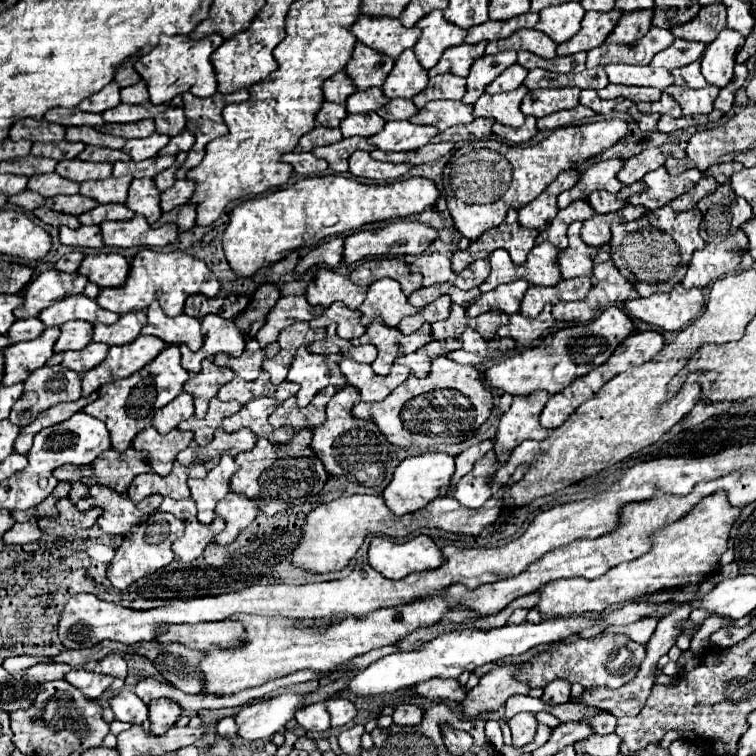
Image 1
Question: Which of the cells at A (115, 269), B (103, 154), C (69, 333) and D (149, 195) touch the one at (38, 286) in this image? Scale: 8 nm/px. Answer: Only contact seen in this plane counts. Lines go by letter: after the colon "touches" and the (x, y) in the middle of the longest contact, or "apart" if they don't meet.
A: touches (82, 275)
B: apart
C: apart
D: apart

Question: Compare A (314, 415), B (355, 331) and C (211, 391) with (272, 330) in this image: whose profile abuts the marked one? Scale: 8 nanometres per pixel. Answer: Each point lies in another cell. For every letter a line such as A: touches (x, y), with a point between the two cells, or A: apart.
A: apart
B: touches (318, 316)
C: apart

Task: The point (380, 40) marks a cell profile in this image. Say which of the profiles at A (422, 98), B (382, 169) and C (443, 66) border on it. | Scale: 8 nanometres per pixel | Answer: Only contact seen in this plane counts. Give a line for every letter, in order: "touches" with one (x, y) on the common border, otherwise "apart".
A: apart
B: apart
C: apart

